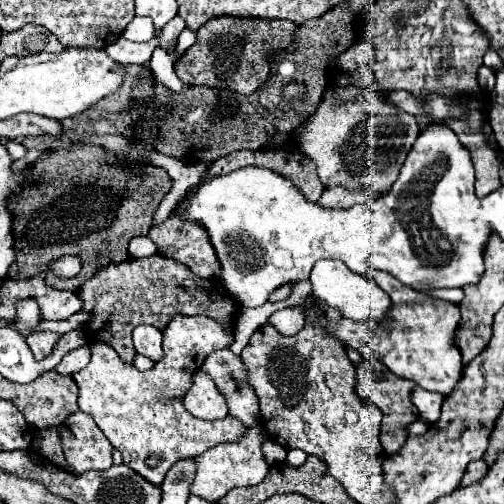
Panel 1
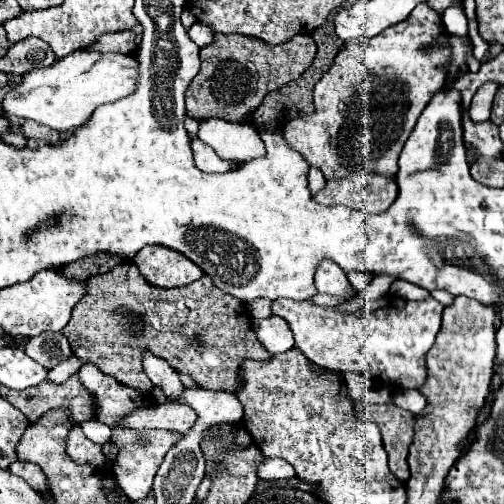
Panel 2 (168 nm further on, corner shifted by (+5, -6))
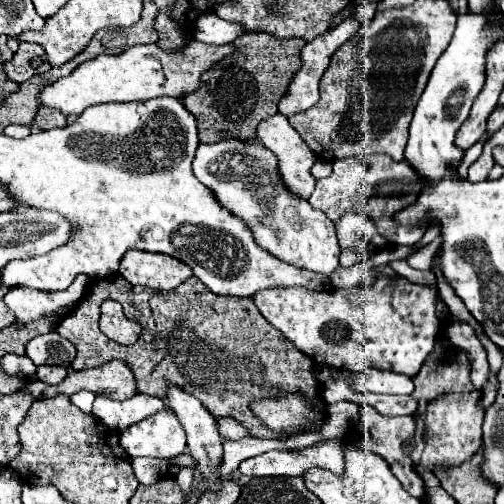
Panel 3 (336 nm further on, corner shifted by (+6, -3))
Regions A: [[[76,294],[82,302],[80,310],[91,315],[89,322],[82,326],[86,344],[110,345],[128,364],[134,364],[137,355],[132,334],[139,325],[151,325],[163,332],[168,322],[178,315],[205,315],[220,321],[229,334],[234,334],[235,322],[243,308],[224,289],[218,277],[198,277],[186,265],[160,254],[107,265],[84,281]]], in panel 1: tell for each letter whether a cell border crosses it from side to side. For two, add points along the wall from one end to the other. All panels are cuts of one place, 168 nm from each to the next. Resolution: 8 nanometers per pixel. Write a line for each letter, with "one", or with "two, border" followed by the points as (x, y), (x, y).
A: one

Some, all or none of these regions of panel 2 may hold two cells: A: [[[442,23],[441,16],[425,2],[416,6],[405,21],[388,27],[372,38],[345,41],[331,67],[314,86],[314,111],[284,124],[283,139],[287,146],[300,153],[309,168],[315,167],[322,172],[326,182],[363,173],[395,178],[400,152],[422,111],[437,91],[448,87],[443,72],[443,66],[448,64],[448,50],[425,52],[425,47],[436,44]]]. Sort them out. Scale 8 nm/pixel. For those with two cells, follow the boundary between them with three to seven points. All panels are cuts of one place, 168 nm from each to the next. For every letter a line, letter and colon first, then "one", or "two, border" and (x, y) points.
A: one

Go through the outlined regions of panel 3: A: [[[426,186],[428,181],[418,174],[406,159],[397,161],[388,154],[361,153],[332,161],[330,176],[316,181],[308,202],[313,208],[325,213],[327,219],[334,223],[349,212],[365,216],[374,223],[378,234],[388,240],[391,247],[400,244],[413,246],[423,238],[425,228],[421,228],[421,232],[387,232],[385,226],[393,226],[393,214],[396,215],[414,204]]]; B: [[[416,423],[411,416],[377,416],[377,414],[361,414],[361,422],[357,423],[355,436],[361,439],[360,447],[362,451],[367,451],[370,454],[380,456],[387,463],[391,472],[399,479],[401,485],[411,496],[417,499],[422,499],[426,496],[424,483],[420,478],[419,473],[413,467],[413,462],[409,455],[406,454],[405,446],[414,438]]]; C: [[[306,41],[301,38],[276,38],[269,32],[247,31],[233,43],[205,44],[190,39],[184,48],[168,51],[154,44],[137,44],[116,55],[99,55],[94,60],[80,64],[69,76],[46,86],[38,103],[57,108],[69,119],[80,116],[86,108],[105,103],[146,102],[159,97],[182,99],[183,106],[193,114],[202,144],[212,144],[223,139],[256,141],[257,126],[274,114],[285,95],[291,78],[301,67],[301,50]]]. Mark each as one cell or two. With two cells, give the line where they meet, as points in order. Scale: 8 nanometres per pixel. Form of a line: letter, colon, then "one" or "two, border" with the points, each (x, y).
A: one
B: one
C: two, border (231, 43), (236, 49), (201, 77), (194, 92), (185, 94), (182, 98)

